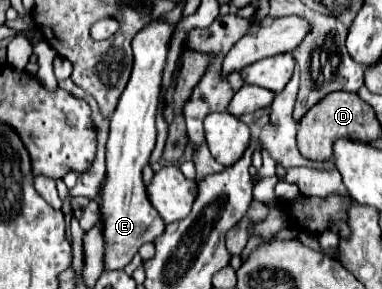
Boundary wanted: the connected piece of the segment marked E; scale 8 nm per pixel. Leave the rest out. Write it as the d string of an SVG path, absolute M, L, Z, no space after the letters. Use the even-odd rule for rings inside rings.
M159 19L147 25L147 29L139 31L139 35L133 41L133 55L135 55L133 73L111 117L111 129L107 139L107 161L105 161L107 173L101 193L101 213L103 213L101 221L105 243L103 265L107 271L123 269L139 251L139 247L159 237L159 233L163 233L165 227L165 223L159 221L159 215L155 213L155 209L151 209L151 203L147 201L141 169L149 163L157 139L155 115L159 105L159 87L173 29L175 29L173 25L167 25L163 19Z

